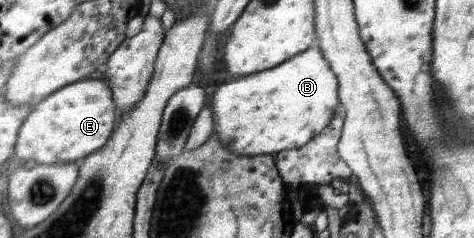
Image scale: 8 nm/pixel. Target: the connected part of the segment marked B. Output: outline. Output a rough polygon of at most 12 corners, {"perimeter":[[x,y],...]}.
{"perimeter":[[315,41],[221,85],[214,134],[239,156],[301,148],[336,115]]}

